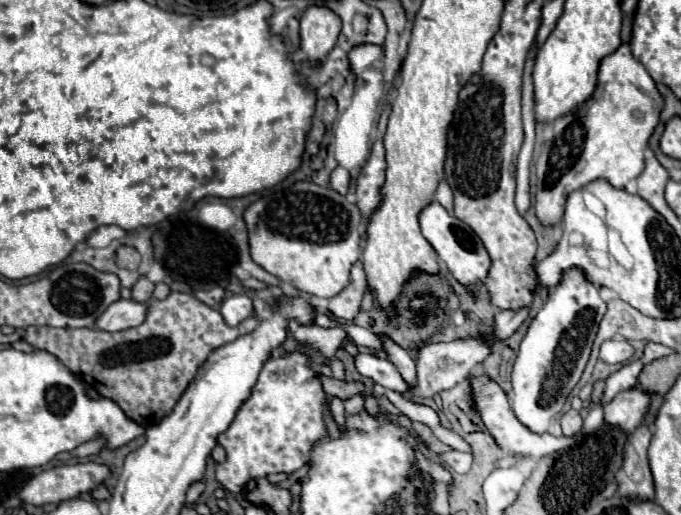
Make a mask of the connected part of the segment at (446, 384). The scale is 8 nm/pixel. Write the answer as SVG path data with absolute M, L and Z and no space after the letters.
M457 340L457 342L449 342L449 344L429 344L423 346L419 350L419 358L417 358L417 396L423 398L433 398L435 394L453 388L455 384L459 384L463 378L467 378L467 374L487 358L487 344L483 340Z

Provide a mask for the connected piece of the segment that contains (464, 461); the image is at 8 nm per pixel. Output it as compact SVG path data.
M455 450L443 452L443 454L439 454L439 458L441 458L441 462L445 466L453 468L455 472L469 472L469 468L473 464L473 456L471 454L463 454L463 452L455 452Z

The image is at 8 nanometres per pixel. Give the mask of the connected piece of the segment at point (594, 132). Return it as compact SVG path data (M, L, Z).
M621 44L613 54L605 56L599 64L595 92L575 110L555 120L549 150L547 154L543 150L539 154L535 194L539 220L543 224L559 224L567 194L591 180L605 178L615 188L625 188L629 180L637 178L645 168L643 152L659 124L663 104L665 100L655 88L653 78L645 66L633 58L629 44Z

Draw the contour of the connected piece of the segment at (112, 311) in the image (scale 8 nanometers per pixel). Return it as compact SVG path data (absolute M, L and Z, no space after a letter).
M117 300L93 322L91 328L105 332L127 330L139 326L145 320L145 314L147 314L145 304L135 304L133 300Z

